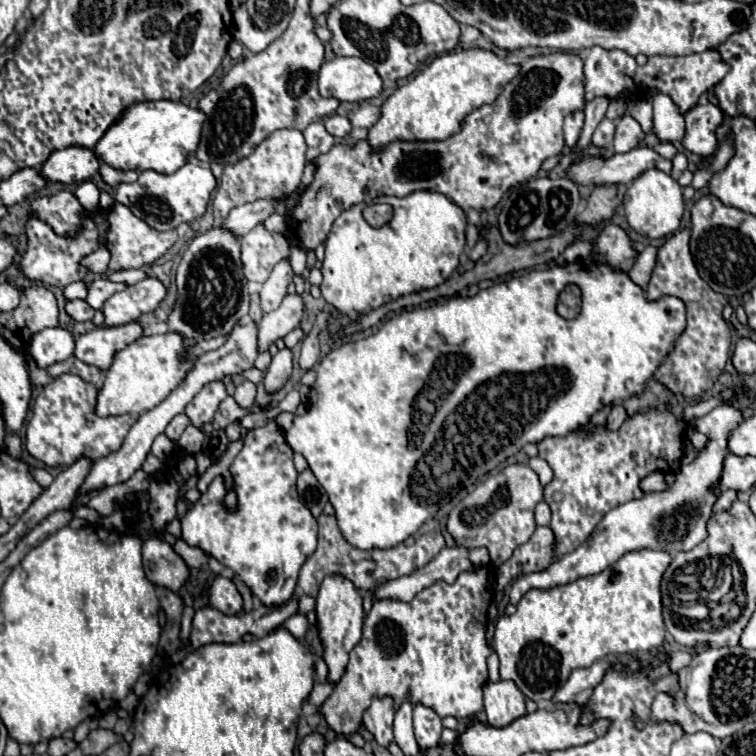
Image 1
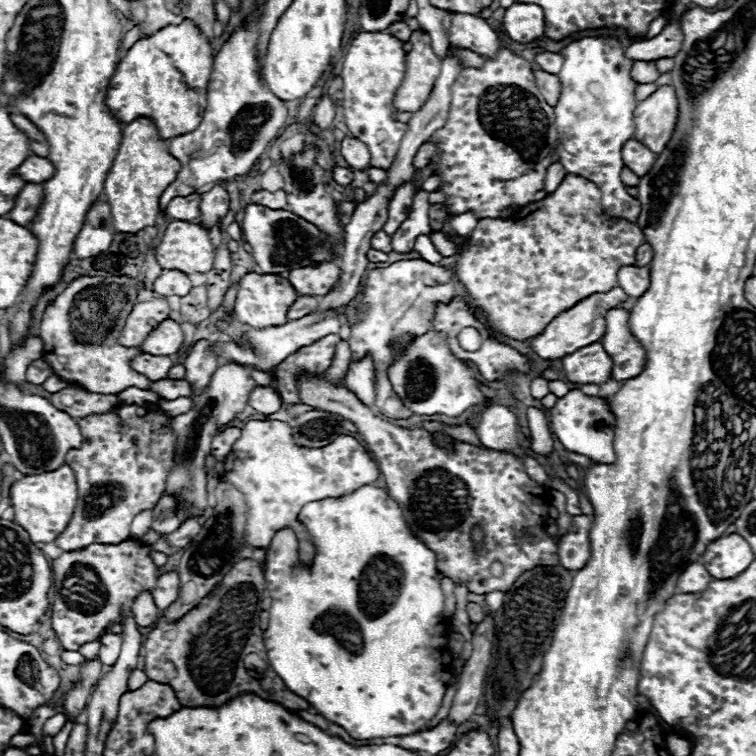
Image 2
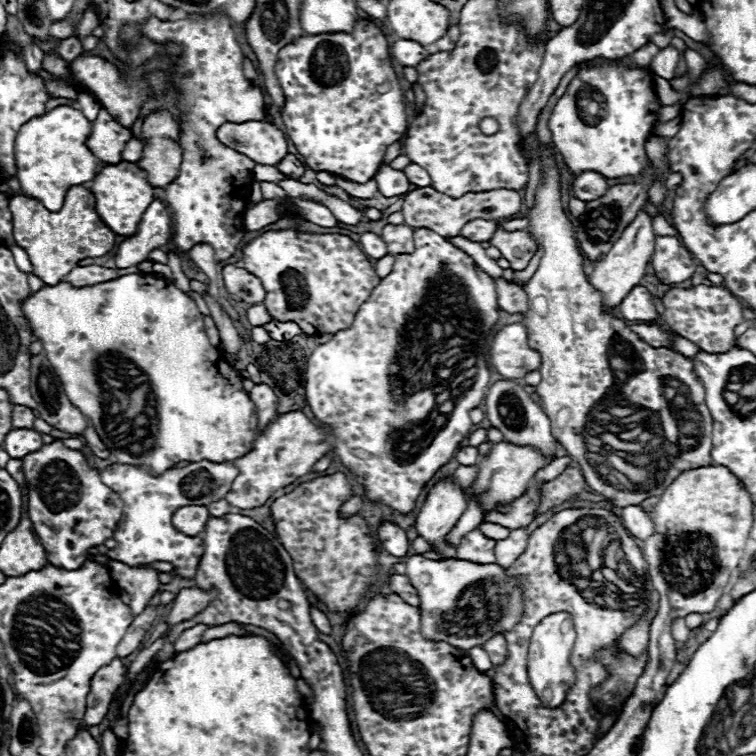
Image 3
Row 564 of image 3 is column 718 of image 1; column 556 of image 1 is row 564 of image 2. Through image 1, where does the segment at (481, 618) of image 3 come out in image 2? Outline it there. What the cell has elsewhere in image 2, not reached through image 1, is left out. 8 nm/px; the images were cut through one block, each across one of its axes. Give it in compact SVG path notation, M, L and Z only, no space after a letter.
M580 514L572 516L572 526L566 534L562 534L558 542L558 558L560 566L570 572L576 572L588 564L590 558L590 544L588 544L588 530L590 530L590 516Z

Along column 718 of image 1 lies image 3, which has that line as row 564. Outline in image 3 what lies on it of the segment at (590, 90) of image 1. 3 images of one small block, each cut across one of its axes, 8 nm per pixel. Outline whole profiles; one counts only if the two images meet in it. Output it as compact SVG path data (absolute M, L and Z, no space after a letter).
M60 440L44 444L22 462L28 484L28 516L44 544L48 562L66 570L80 568L90 556L90 548L112 538L122 516L122 500L100 480L100 472L88 466L82 452L66 448Z

